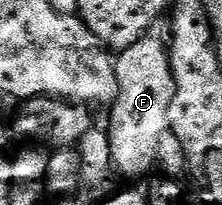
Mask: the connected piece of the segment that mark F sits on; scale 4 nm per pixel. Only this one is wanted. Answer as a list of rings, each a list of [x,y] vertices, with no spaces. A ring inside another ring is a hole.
[[[156,23],[133,43],[133,47],[122,50],[115,57],[117,71],[117,87],[119,94],[114,105],[110,106],[111,125],[109,124],[109,143],[113,151],[116,174],[123,177],[143,177],[157,165],[157,147],[161,143],[161,135],[169,132],[167,120],[169,107],[175,94],[175,80],[171,70],[171,27],[167,23]]]

